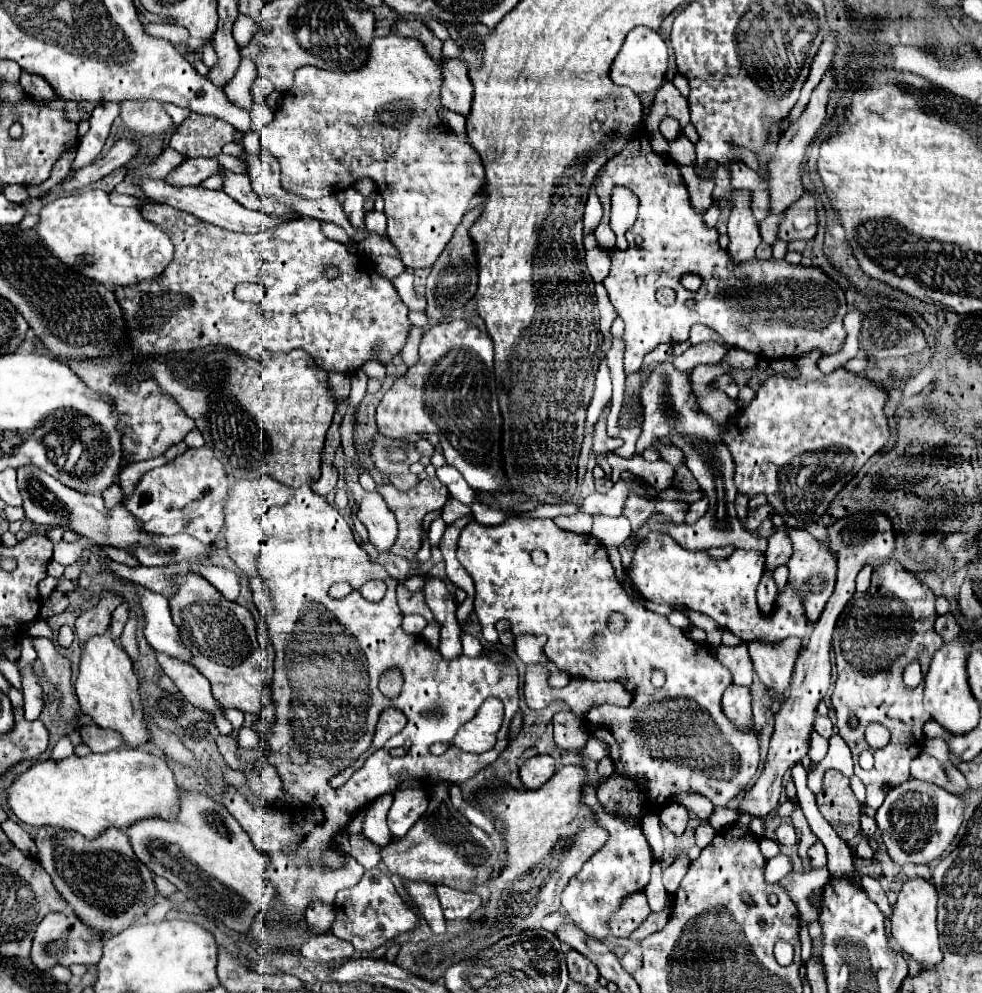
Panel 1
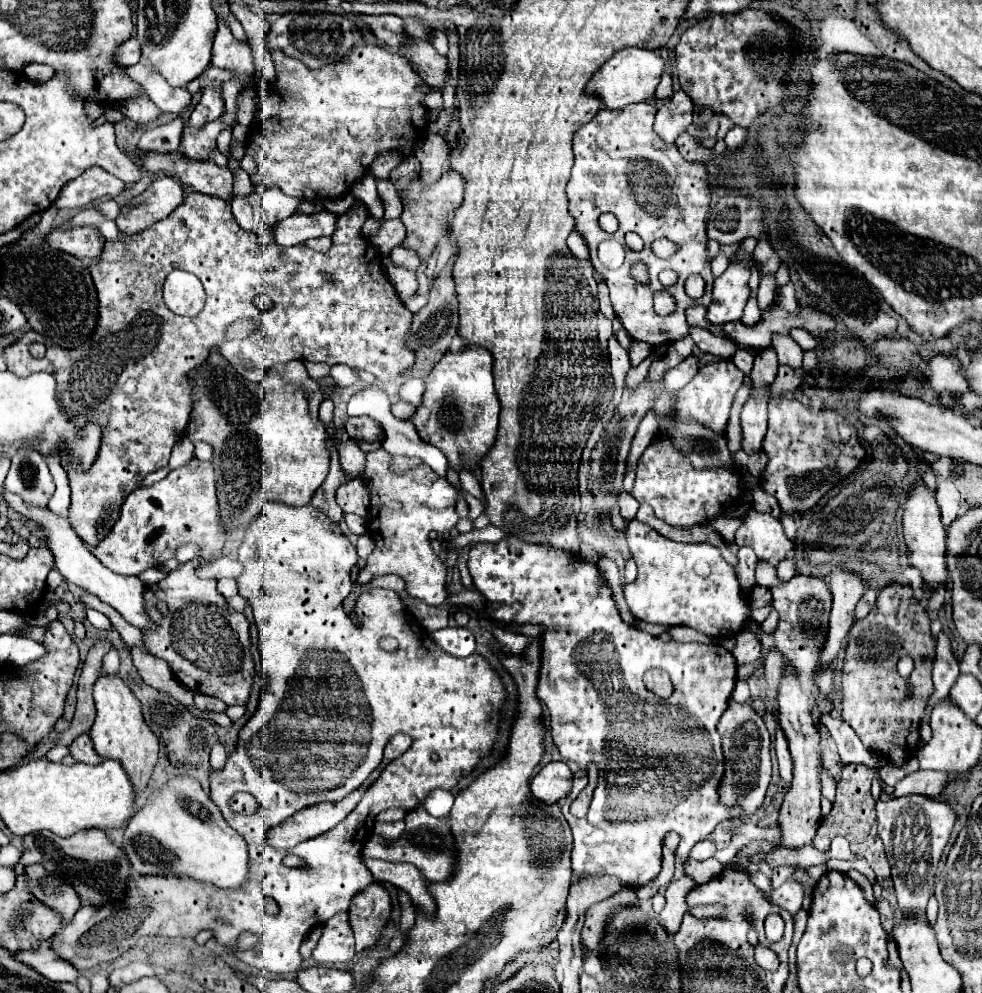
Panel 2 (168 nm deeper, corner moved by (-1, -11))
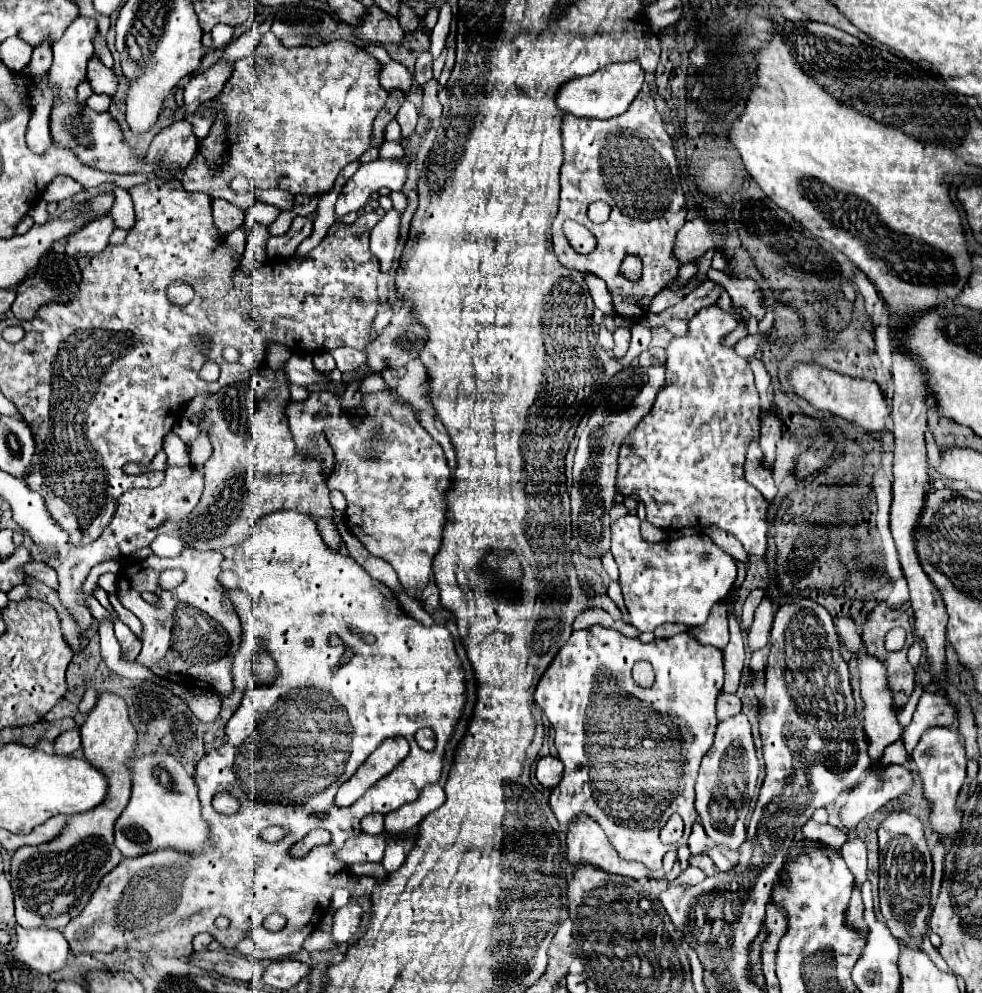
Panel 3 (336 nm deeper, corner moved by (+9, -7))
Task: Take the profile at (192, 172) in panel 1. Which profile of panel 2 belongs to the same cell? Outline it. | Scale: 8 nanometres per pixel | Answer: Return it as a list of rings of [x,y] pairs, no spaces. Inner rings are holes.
[[[164,176],[154,180],[140,196],[122,206],[116,226],[124,234],[136,234],[164,220],[184,200],[182,184],[178,178]]]

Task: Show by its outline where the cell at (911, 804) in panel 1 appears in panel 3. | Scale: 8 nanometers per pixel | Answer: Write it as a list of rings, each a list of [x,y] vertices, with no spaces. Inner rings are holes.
[[[900,810],[892,812],[878,826],[880,842],[880,910],[882,916],[900,944],[922,946],[922,934],[926,932],[926,918],[930,910],[930,880],[932,858],[924,836],[924,824],[914,814]]]

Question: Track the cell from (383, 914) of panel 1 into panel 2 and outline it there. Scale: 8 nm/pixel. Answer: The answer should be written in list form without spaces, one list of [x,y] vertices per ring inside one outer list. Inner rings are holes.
[[[374,882],[362,894],[358,894],[350,904],[350,926],[356,938],[356,952],[376,944],[380,930],[390,918],[390,894],[380,884]]]

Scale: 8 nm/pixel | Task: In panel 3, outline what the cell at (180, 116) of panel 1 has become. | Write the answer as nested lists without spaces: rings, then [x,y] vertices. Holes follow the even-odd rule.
[[[90,58],[88,60],[88,72],[94,72],[94,74],[88,74],[88,82],[90,82],[94,94],[106,94],[110,98],[116,96],[118,80],[116,80],[116,76],[114,76],[114,72],[110,68],[106,68],[96,58]]]

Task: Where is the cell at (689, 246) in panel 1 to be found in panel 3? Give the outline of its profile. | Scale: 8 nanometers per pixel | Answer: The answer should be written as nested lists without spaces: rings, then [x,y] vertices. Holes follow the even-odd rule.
[[[640,92],[624,114],[614,116],[610,120],[578,118],[574,114],[568,114],[562,122],[562,142],[564,142],[564,164],[560,168],[560,210],[552,224],[554,252],[560,264],[564,264],[566,268],[574,268],[580,272],[592,272],[598,278],[602,278],[612,296],[614,312],[620,314],[624,320],[638,322],[646,316],[652,298],[658,292],[662,292],[670,282],[674,282],[680,270],[680,262],[674,256],[674,246],[676,246],[676,234],[686,222],[688,208],[686,208],[686,198],[684,198],[684,190],[682,190],[680,176],[678,176],[678,164],[676,164],[672,138],[668,136],[664,128],[664,122],[656,110],[654,98],[646,92]],[[594,200],[604,200],[612,208],[608,222],[594,224],[588,220],[586,210],[590,202]],[[564,220],[574,220],[578,224],[584,224],[596,236],[598,244],[590,254],[578,254],[568,246],[562,234]],[[626,254],[638,254],[642,258],[644,274],[636,284],[620,276],[620,262]]]

